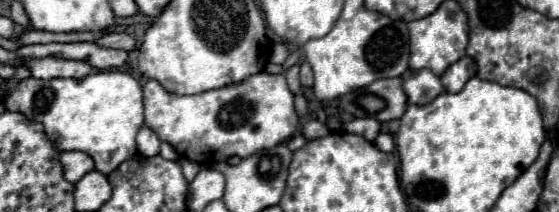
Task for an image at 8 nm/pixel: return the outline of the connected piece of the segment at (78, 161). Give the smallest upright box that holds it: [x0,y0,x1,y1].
[60,152,94,184]

